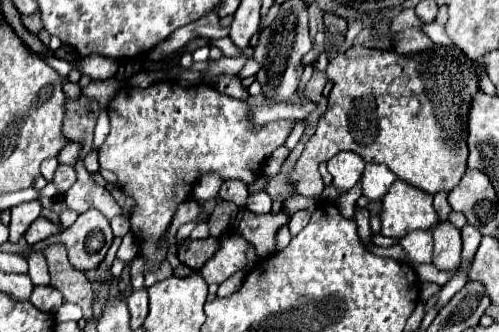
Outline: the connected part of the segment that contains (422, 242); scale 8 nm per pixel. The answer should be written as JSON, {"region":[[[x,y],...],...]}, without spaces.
{"region":[[[412,231],[400,239],[400,245],[414,265],[432,261],[432,231]]]}

